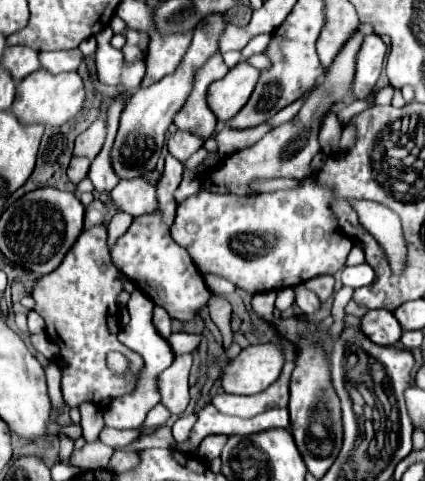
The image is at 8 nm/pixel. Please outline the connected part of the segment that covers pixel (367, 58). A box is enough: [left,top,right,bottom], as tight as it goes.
[353,33,387,99]

